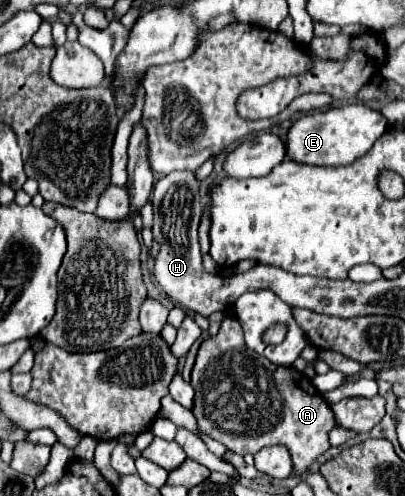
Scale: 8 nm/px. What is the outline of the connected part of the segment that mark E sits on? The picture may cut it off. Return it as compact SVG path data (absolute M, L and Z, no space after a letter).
M349 104L341 108L333 108L327 112L307 114L299 118L289 134L287 134L287 156L301 164L315 164L315 166L345 166L355 162L357 158L365 156L367 150L381 138L387 130L387 118L367 108L365 104Z

